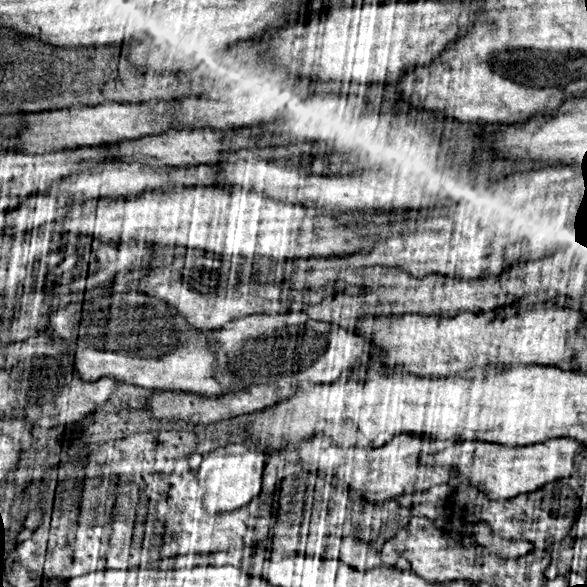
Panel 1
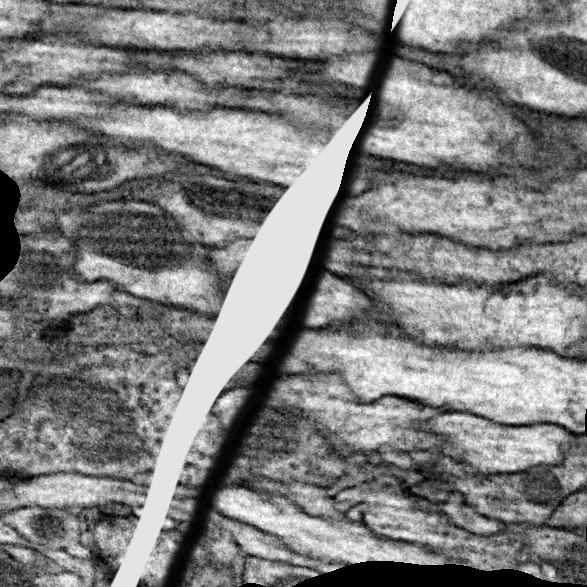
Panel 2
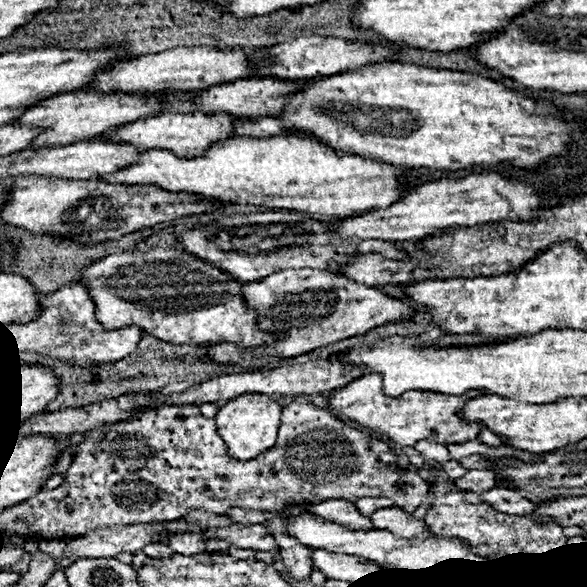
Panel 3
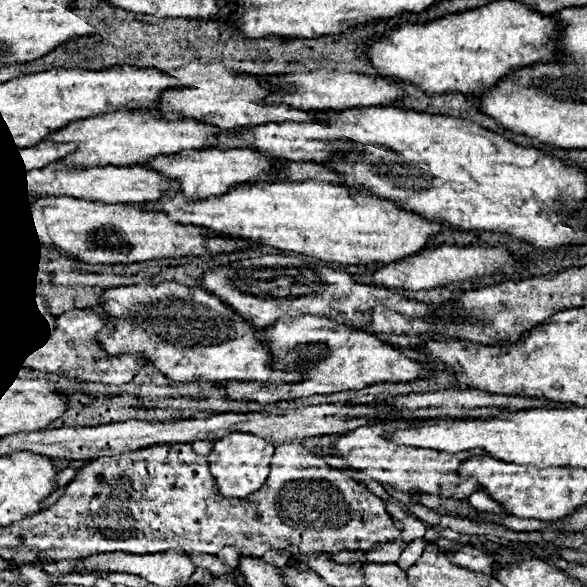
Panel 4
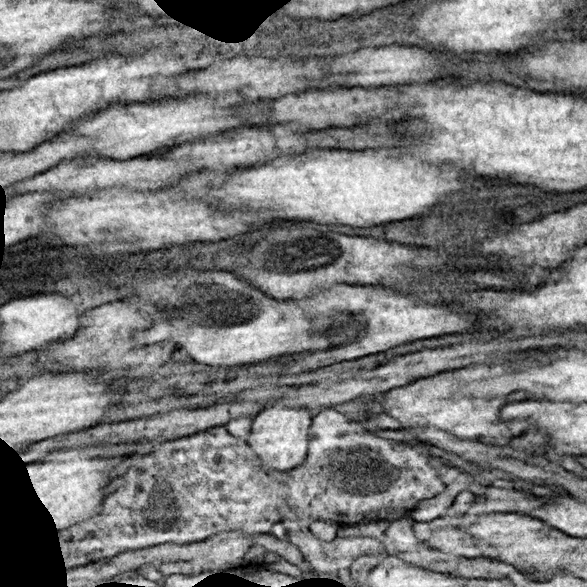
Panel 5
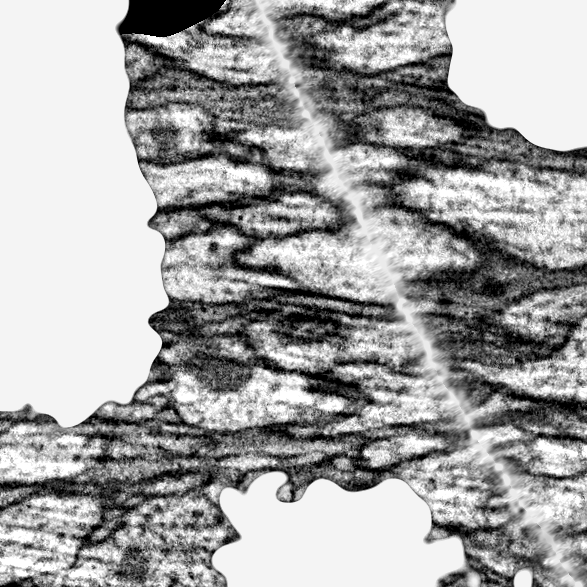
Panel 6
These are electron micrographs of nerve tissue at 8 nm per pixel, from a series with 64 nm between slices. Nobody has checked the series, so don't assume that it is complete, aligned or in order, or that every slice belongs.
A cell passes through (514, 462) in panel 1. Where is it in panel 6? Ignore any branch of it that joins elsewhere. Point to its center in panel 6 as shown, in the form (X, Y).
(565, 506)

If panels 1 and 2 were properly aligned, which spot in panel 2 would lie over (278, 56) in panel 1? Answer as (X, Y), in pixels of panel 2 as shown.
(347, 7)

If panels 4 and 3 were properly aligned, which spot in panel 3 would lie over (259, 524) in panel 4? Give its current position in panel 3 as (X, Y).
(276, 482)

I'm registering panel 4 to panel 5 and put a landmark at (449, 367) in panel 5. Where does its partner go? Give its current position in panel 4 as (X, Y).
(419, 414)

